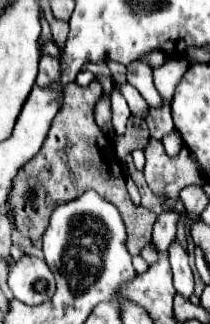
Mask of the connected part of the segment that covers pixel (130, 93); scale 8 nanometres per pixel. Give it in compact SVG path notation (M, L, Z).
M113 80L113 88L119 90L125 97L133 115L145 118L148 115L148 105L141 94L129 83L118 83Z

